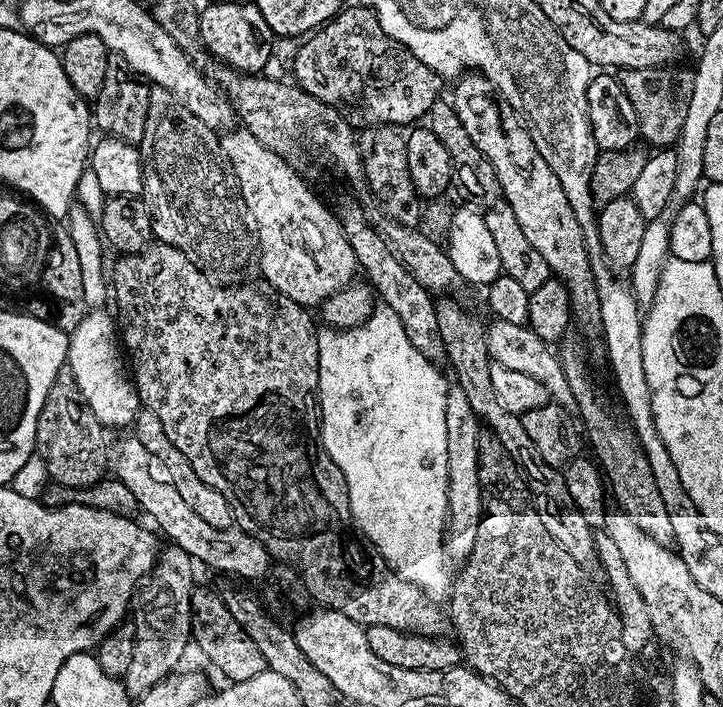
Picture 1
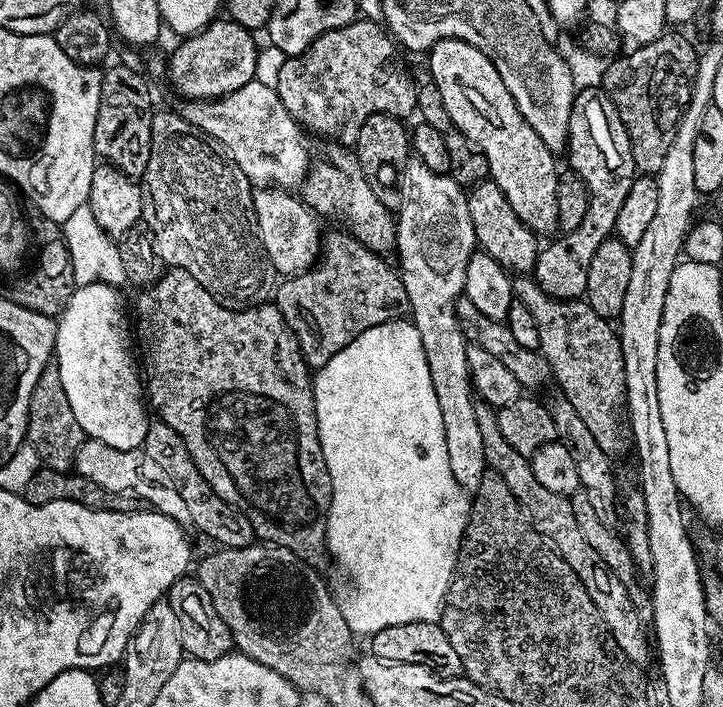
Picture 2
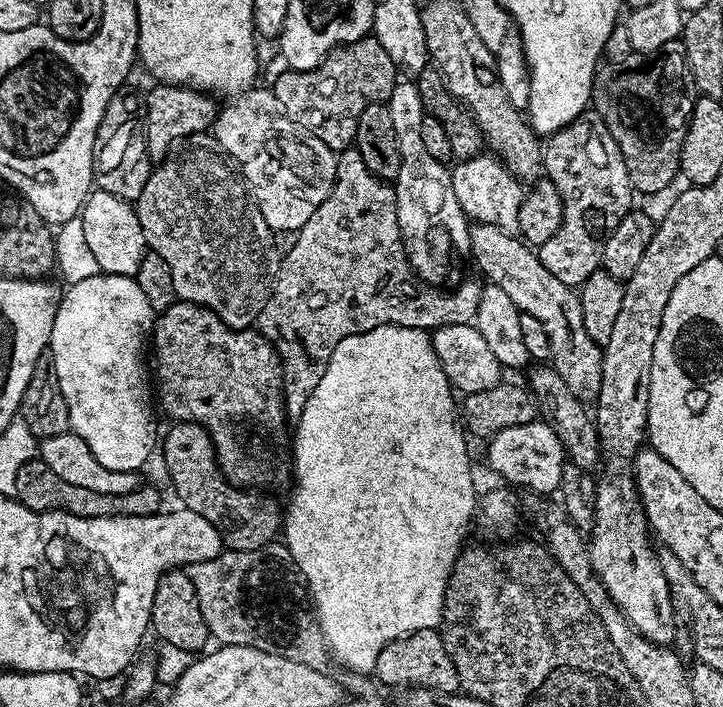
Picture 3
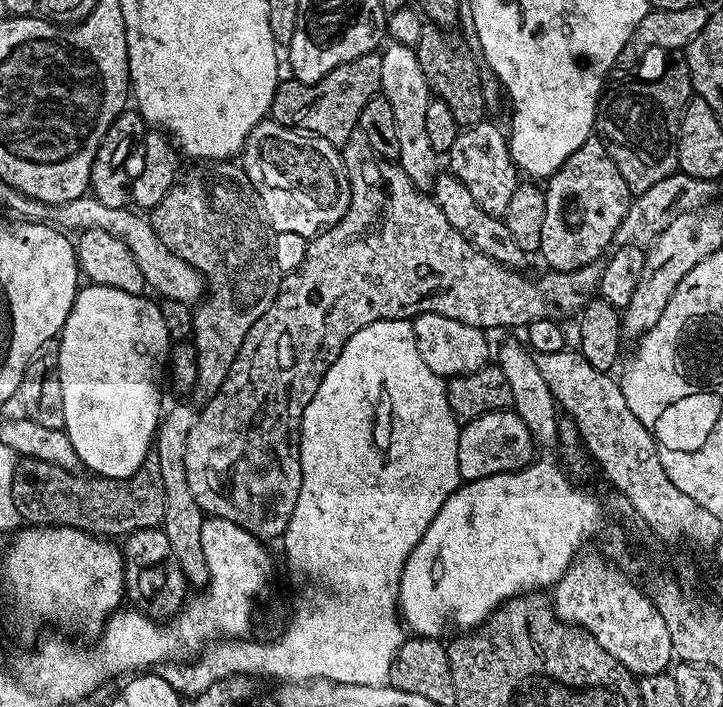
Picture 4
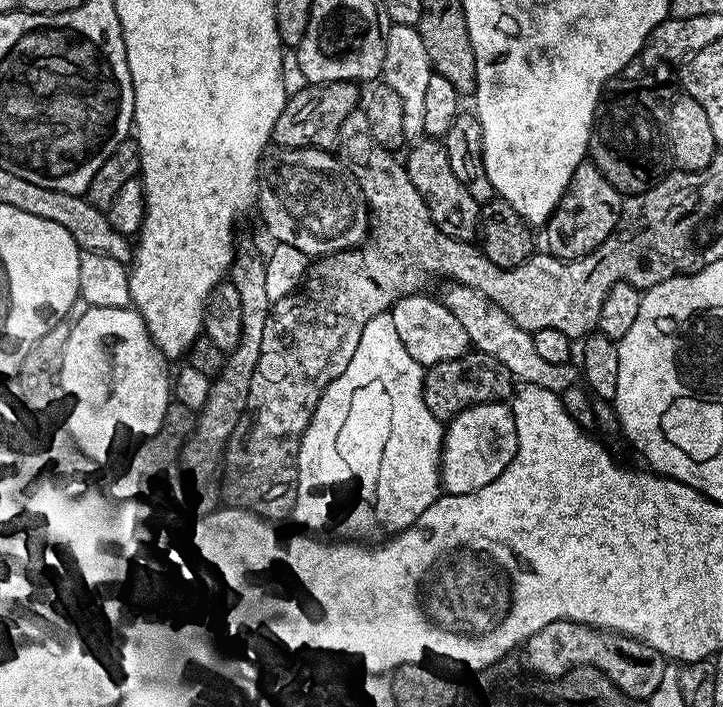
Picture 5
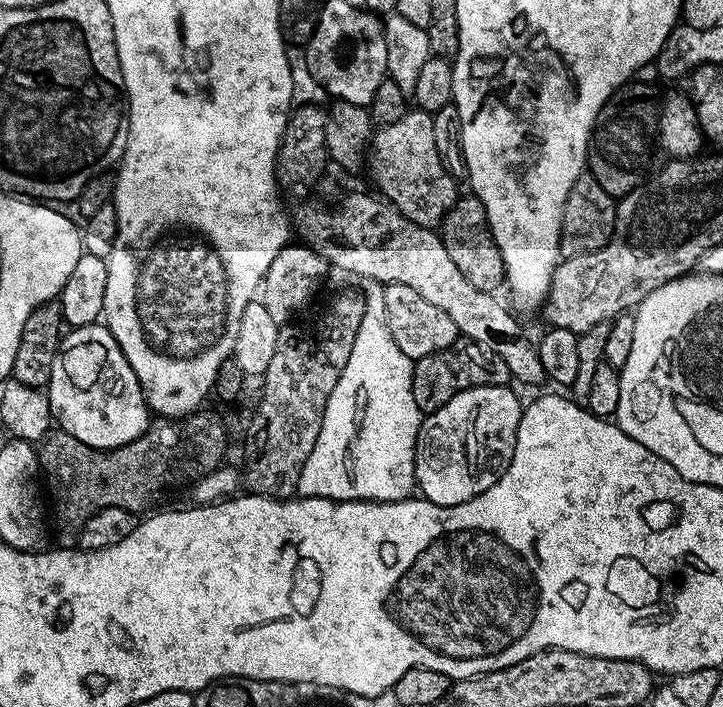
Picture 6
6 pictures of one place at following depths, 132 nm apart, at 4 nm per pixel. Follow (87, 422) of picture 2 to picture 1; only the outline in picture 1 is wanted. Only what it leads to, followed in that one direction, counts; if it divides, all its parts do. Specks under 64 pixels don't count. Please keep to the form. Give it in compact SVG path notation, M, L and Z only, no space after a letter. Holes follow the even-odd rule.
M92 310L80 319L80 325L68 338L66 366L78 382L80 397L99 418L105 429L124 428L133 423L142 405L135 383L126 371L126 360L118 343L118 328L104 310ZM117 344L117 345L116 345ZM121 356L121 357L120 357Z

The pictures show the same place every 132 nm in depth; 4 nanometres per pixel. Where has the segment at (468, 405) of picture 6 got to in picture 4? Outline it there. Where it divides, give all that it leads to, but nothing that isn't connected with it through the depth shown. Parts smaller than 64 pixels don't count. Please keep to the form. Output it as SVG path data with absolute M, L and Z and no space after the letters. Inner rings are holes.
M515 411L487 412L477 420L467 421L460 429L458 442L458 470L461 481L481 480L499 472L516 472L532 463L537 455L535 447L537 448L534 433Z

